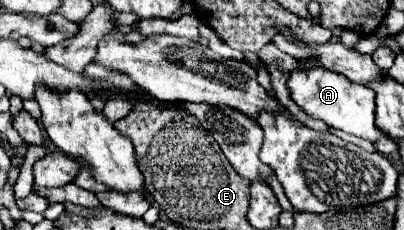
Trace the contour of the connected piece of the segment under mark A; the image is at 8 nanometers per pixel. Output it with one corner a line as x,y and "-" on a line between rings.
322,66
316,68
304,68
304,70
292,70
288,76
288,90
292,100
312,118
324,120
328,126
366,138
370,142
376,142
382,132
374,124
374,92
368,86
348,82
342,74
334,74
332,70
324,70

